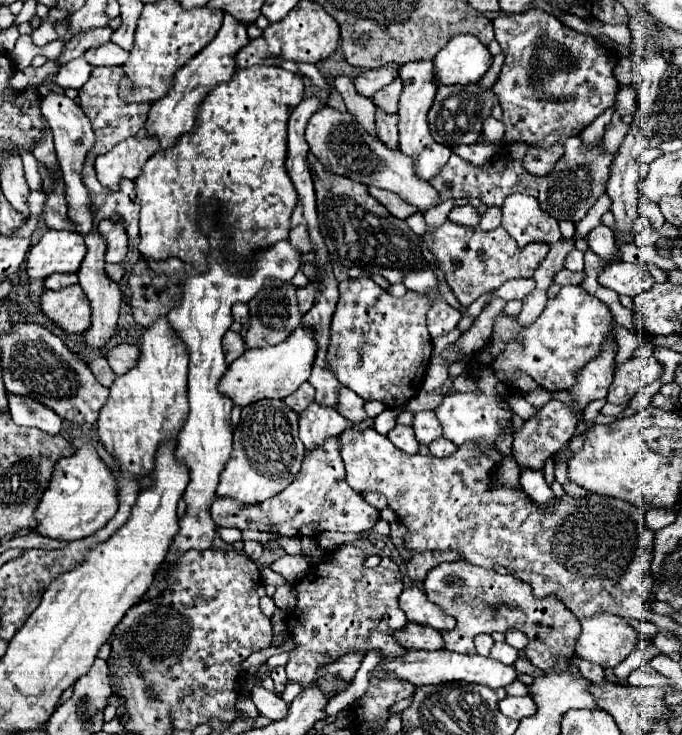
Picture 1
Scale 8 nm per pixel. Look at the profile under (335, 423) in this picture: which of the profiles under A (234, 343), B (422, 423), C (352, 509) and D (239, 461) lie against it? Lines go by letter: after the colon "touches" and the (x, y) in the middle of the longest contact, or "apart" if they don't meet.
A: apart
B: apart
C: touches (323, 442)
D: touches (298, 433)

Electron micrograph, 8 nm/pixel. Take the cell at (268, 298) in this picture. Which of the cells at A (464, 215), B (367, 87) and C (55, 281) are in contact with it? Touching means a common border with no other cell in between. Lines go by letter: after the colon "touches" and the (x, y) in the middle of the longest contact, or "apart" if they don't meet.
A: apart
B: apart
C: apart

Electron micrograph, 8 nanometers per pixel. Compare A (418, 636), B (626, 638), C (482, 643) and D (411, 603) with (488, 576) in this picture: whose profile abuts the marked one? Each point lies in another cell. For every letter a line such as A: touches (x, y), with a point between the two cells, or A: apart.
A: touches (443, 641)
B: touches (577, 636)
C: touches (476, 637)
D: touches (441, 611)

